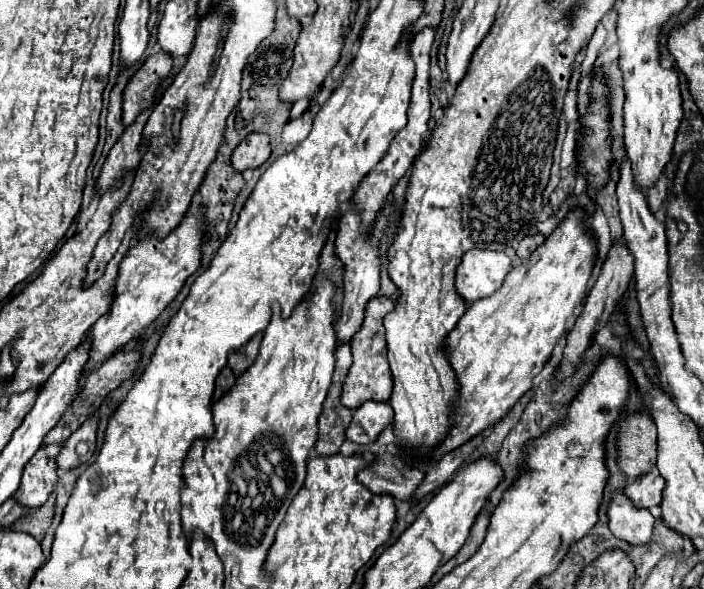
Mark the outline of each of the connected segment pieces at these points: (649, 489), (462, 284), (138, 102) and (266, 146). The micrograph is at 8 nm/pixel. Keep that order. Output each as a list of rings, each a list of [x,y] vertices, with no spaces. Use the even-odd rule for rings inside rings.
[[[652,469],[650,473],[636,477],[634,483],[630,483],[624,489],[624,493],[636,507],[650,509],[654,505],[660,505],[662,489],[664,489],[664,479],[660,477],[660,473],[656,473],[656,469]]]
[[[490,249],[466,251],[456,269],[456,293],[470,305],[472,301],[490,297],[510,271],[508,255]]]
[[[154,53],[150,55],[144,65],[132,75],[128,85],[124,87],[124,103],[122,103],[122,123],[132,125],[136,117],[148,109],[154,101],[154,93],[160,85],[160,81],[170,73],[172,69],[172,57],[168,53]]]
[[[250,133],[232,153],[232,167],[240,173],[256,169],[270,157],[270,137],[264,133]]]

